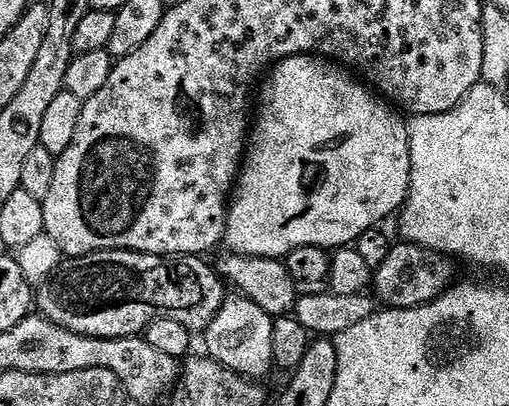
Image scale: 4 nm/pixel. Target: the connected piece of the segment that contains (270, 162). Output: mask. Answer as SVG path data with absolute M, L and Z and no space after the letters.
M314 55L285 57L273 66L272 72L265 78L265 81L267 80L266 86L264 86L265 81L261 86L261 89L263 88L262 98L259 101L257 98L256 101L256 116L252 121L252 132L248 137L242 168L232 190L232 200L228 205L224 241L229 252L250 257L285 259L294 249L306 246L317 246L325 251L335 251L343 247L353 246L357 237L364 236L373 225L380 224L385 217L392 215L394 217L402 209L406 197L409 195L410 179L410 130L407 122L404 120L403 114L391 108L377 92L367 88L357 76L354 78L349 77L349 75L354 76L345 68L339 67L329 60L319 59Z

